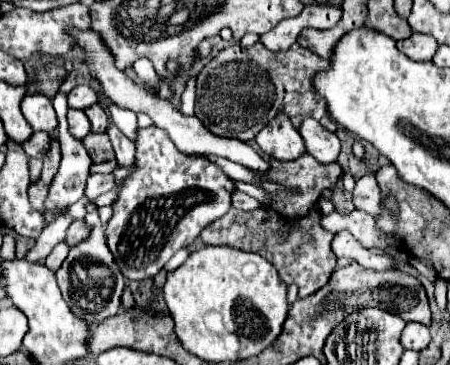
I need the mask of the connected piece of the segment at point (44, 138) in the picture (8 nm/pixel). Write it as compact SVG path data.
M37 131L37 133L33 133L33 135L23 143L23 151L25 151L29 157L43 157L43 155L49 151L51 141L53 141L53 137L51 137L49 133Z

